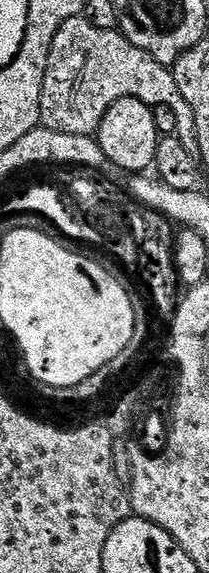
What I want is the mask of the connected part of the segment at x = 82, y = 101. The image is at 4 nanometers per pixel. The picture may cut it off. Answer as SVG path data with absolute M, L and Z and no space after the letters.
M85 16L70 18L61 24L47 57L47 71L39 101L42 125L59 131L63 136L91 136L98 131L105 112L109 112L117 100L140 98L148 105L163 105L173 113L185 116L181 122L189 122L191 126L191 112L187 104L183 104L174 73L168 67L158 65L153 87L149 86L153 80L153 68L154 59L136 50L118 29L102 30Z

